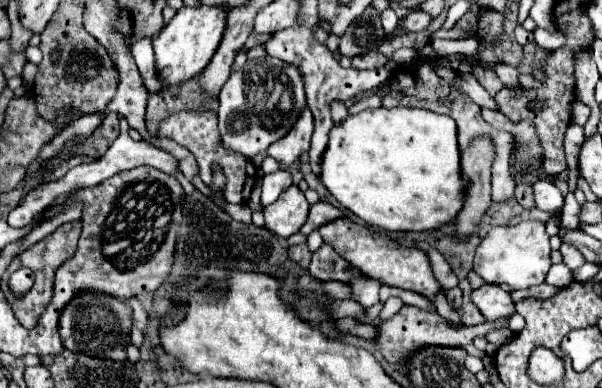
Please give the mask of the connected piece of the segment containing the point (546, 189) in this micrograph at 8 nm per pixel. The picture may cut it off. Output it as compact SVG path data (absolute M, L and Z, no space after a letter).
M541 182L533 186L535 190L535 202L539 210L549 210L549 212L559 212L563 208L563 194L559 188L551 182Z

